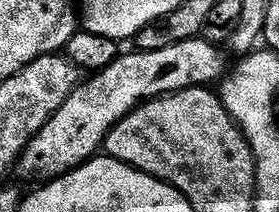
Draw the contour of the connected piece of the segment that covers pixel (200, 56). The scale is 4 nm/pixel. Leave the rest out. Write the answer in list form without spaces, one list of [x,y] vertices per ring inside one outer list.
[[[197,36],[166,44],[166,48],[133,49],[132,54],[117,53],[116,58],[106,64],[106,68],[76,83],[70,96],[66,96],[64,103],[24,145],[18,159],[18,170],[20,166],[21,172],[28,178],[51,180],[57,174],[65,174],[72,167],[87,162],[101,149],[106,132],[110,132],[112,125],[122,120],[122,116],[126,116],[126,112],[133,110],[139,102],[158,98],[161,94],[171,94],[173,90],[187,86],[208,86],[212,81],[215,83],[225,73],[220,50],[219,45]]]

